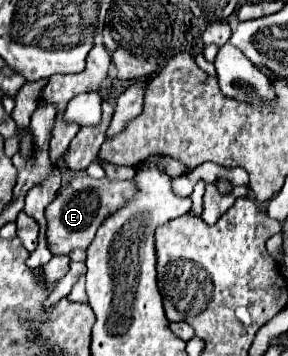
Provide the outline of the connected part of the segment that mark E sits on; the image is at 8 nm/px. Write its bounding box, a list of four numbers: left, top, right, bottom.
[46,175,136,255]

